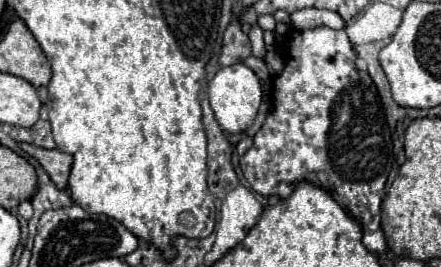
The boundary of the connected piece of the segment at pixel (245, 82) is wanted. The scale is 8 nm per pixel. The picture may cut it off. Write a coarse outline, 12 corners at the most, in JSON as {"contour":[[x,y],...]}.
{"contour":[[243,62],[209,82],[225,132],[247,130],[261,106],[257,74]]}

